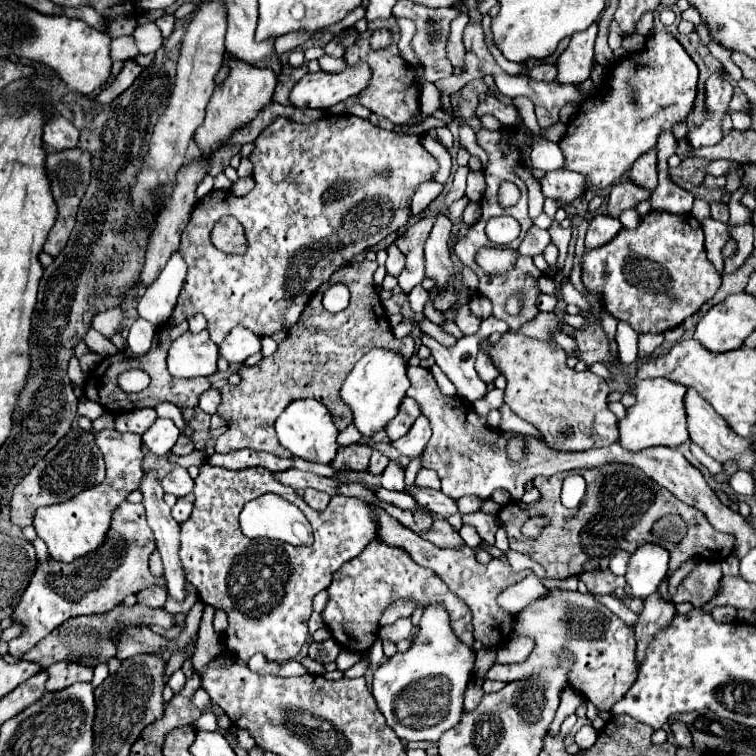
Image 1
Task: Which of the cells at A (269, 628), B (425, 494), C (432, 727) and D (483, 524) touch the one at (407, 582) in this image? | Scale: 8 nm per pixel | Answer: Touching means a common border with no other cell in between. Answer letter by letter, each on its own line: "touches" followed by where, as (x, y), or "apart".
A: touches (348, 561)
B: apart
C: touches (450, 623)
D: apart

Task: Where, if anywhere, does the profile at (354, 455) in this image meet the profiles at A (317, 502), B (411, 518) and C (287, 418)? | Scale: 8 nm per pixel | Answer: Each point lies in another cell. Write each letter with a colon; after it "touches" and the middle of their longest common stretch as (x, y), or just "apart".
A: apart
B: apart
C: touches (334, 456)

